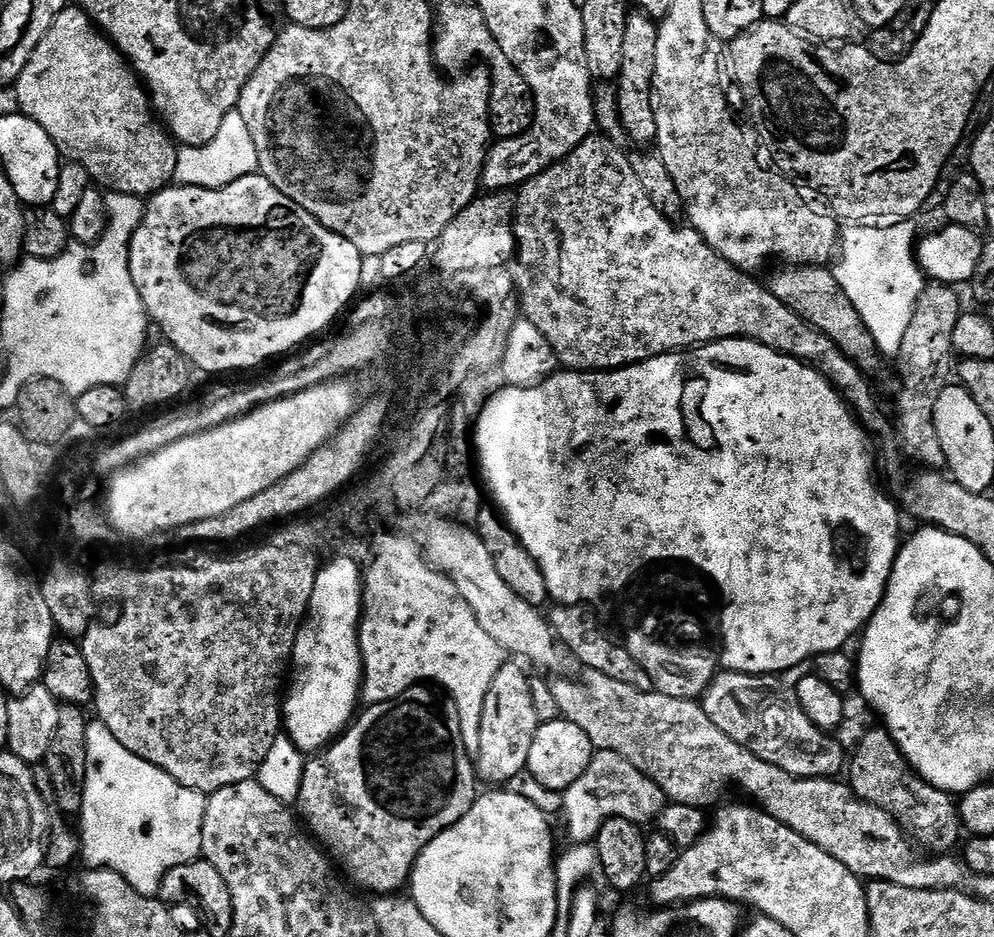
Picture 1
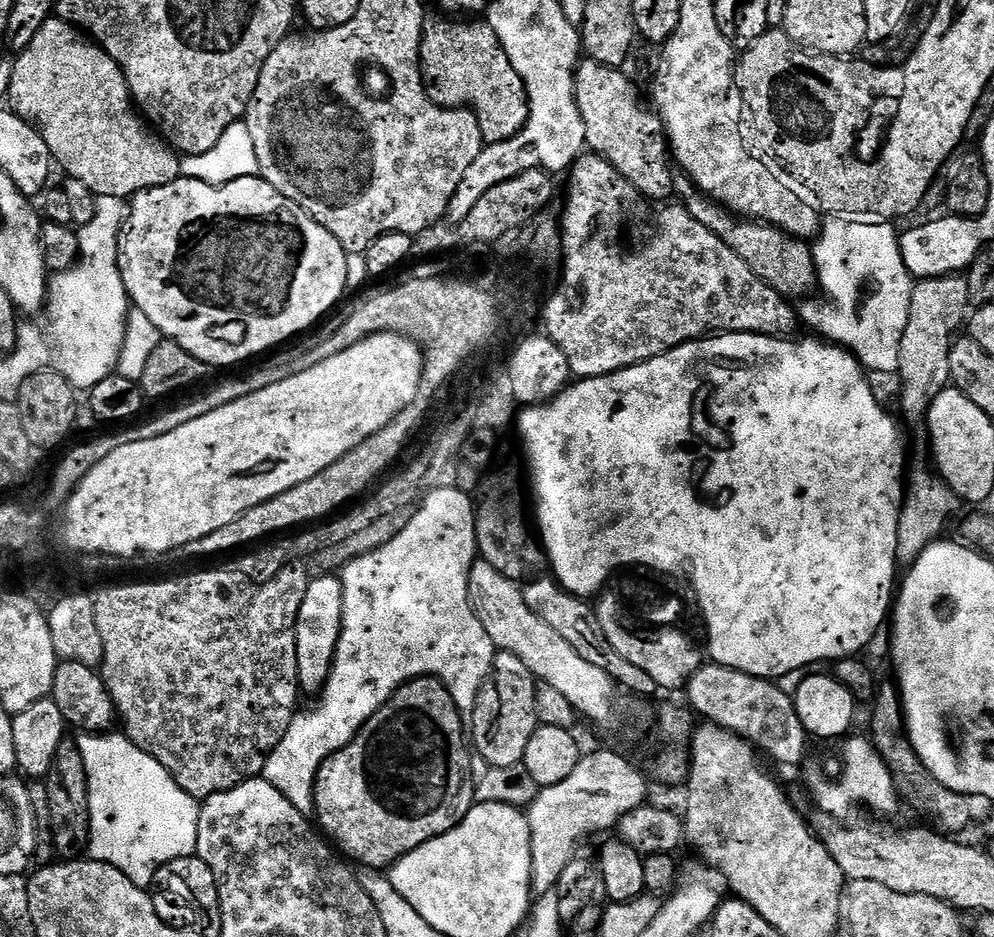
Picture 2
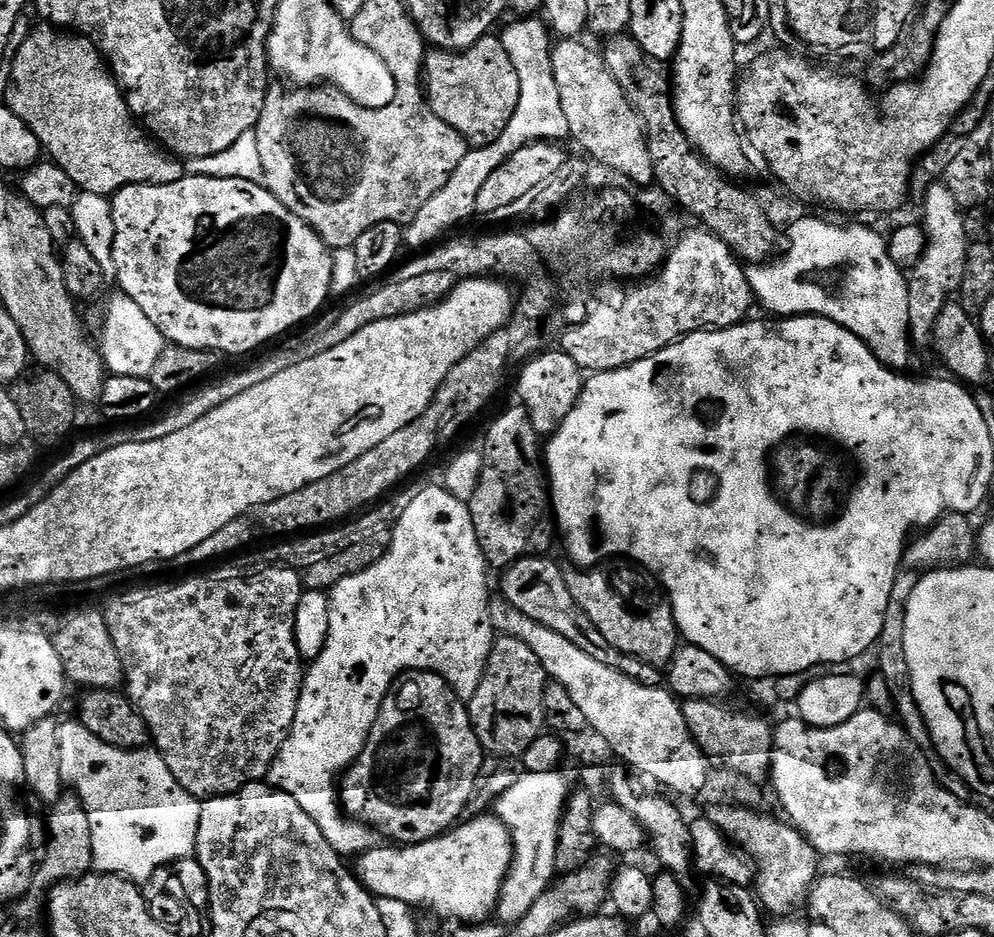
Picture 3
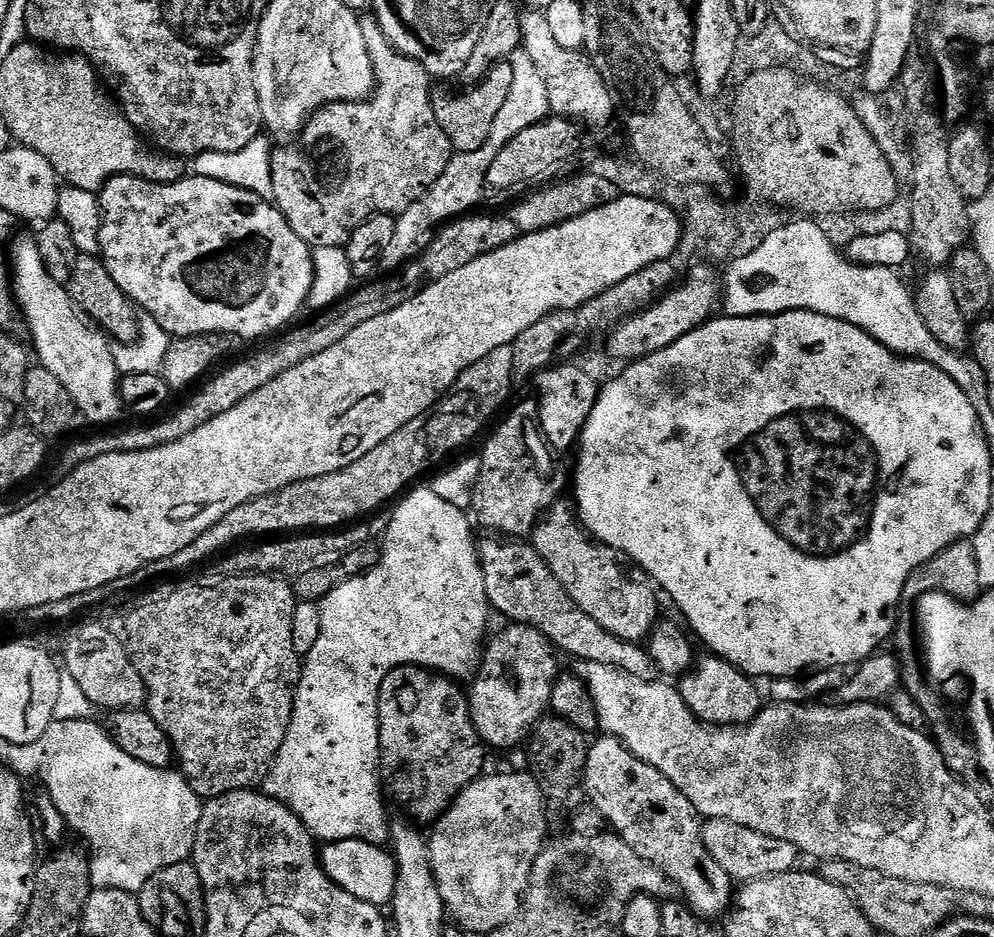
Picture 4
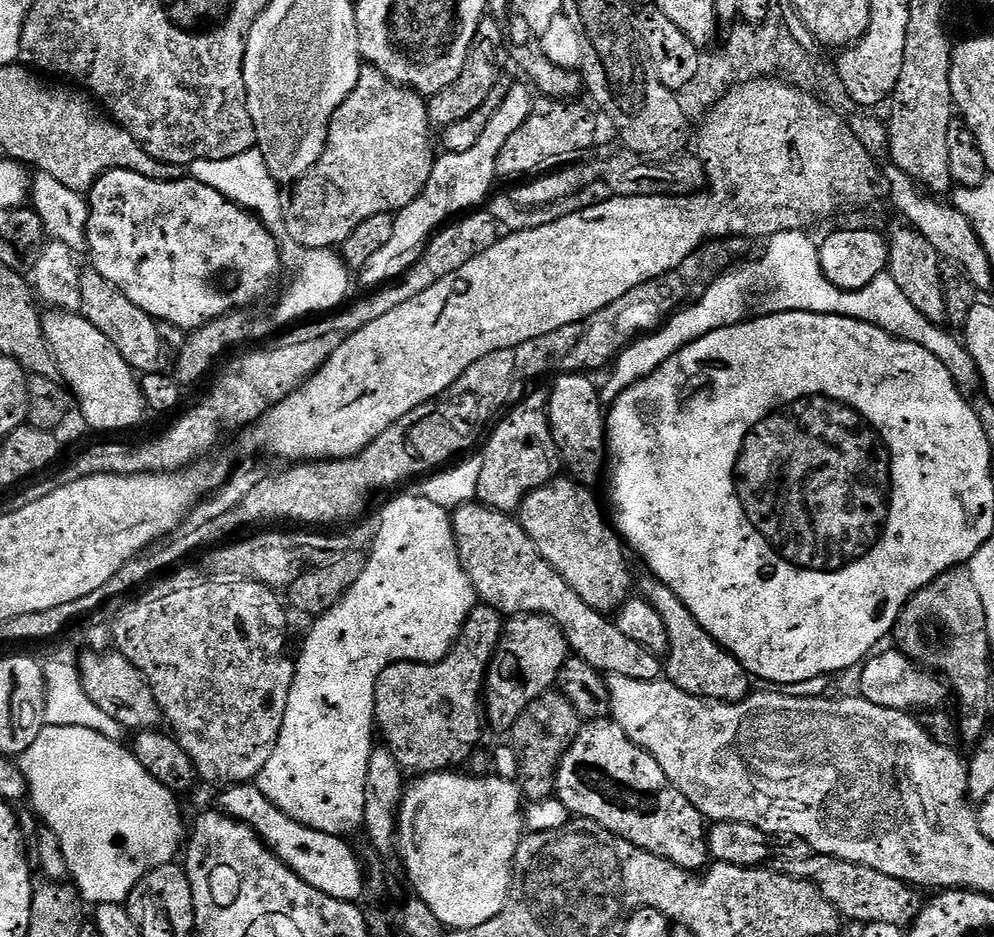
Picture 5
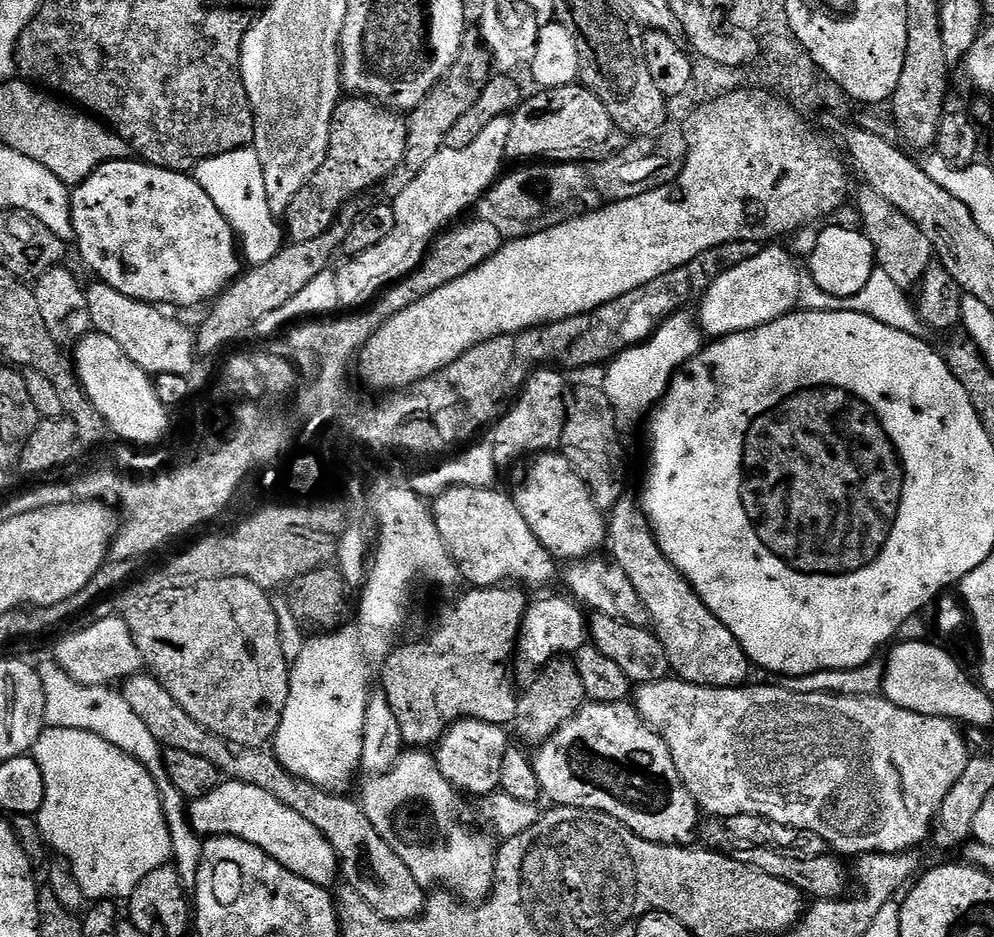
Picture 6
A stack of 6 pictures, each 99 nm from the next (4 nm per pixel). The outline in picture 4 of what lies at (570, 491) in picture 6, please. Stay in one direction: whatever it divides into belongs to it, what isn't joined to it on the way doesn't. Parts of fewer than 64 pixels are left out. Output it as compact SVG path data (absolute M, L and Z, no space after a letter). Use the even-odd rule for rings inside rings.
M557 502L543 513L530 533L530 543L542 562L550 566L554 578L562 582L566 594L570 594L576 605L590 614L602 630L610 630L614 638L622 638L626 642L638 644L647 641L648 633L662 616L660 604L656 601L657 589L627 576L620 565L621 553L593 540L571 503Z

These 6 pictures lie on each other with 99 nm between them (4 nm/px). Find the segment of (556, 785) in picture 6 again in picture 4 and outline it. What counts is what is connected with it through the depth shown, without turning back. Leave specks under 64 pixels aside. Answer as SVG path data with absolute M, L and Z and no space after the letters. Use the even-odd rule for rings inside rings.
M615 736L601 737L591 741L584 766L582 792L588 795L587 803L597 808L601 821L621 836L638 858L666 874L697 916L723 917L734 903L734 881L710 858L710 850L702 842L702 817L690 798L666 774L630 754Z

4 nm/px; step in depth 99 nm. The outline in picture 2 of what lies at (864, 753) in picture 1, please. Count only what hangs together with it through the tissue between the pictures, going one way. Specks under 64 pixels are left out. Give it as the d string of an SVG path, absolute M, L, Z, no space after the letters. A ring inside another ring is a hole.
M882 683L875 689L875 700L870 704L872 709L872 732L870 739L878 750L878 754L886 762L896 784L896 790L905 801L908 800L920 812L925 812L933 820L935 827L944 834L960 834L963 828L972 824L976 816L977 801L971 796L963 796L961 792L950 790L926 770L926 766L918 758L914 746L908 740L908 725L904 718L904 703L900 701L900 689L895 683Z

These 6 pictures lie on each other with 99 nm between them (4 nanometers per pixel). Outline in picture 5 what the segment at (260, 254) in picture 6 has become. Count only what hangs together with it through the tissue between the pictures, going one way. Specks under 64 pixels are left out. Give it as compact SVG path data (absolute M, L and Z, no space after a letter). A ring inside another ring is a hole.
M251 148L246 154L238 154L234 158L195 160L190 165L190 176L191 179L218 190L218 194L227 198L229 204L237 204L239 208L259 216L267 228L280 228L280 210L286 206L286 200L283 195L280 197L281 185L270 174L266 158L259 148Z

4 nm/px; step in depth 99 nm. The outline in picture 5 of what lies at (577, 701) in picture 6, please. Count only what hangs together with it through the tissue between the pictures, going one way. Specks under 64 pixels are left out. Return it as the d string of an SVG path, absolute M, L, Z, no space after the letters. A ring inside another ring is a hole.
M559 690L543 692L514 722L510 729L510 745L516 751L516 767L522 781L522 792L529 801L545 800L556 791L556 772L562 758L578 738L582 727L582 718L567 696Z

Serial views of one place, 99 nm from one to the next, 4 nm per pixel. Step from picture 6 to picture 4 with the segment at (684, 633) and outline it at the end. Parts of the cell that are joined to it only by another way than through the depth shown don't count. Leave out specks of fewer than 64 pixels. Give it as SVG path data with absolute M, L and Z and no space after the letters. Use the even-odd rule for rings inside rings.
M704 654L693 663L692 669L679 677L678 687L682 702L705 724L713 726L743 726L749 724L762 707L757 681L735 668L721 656Z

